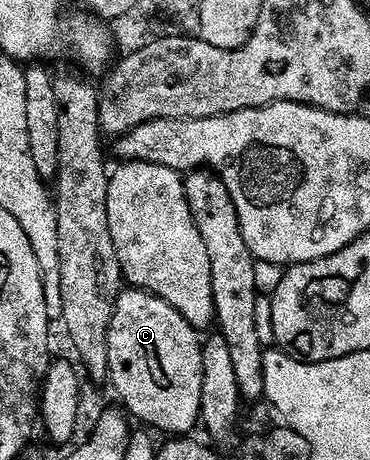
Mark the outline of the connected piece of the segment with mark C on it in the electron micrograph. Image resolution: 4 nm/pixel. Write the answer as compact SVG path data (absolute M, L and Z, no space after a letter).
M121 289L112 323L108 326L108 372L110 386L116 389L117 396L124 401L123 409L133 419L136 417L138 421L153 426L148 427L153 431L168 434L164 436L191 435L192 429L200 422L203 351L201 335L174 307L166 304L166 300L149 294L147 290Z

